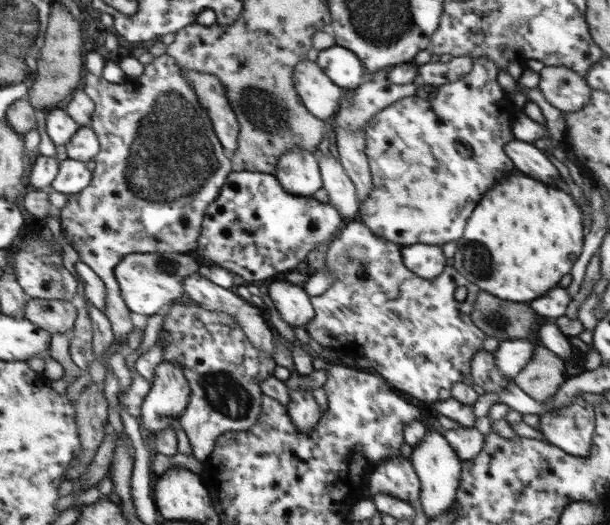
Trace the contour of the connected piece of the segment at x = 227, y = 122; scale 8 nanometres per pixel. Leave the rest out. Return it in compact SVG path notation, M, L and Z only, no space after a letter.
M183 70L183 75L194 85L203 108L210 113L214 129L230 155L238 150L240 122L229 100L226 86L211 73Z

